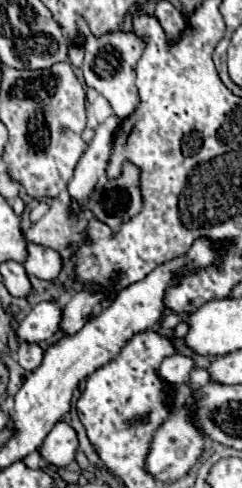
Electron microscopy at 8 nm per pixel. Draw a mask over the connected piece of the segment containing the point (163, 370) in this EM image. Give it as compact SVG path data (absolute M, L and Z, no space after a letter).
M182 355L166 357L158 367L158 375L166 383L188 383L190 371L192 371L192 359Z

